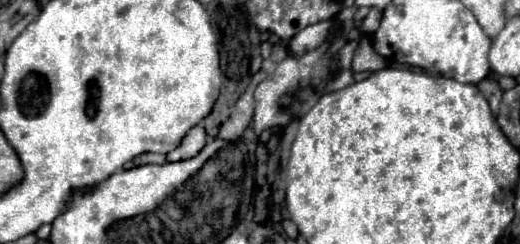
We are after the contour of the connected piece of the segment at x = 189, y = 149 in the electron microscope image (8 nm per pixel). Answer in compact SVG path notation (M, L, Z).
M197 125L197 127L193 127L193 129L187 133L187 137L183 139L183 143L181 143L177 149L173 149L171 153L167 153L167 161L191 159L191 157L195 157L205 145L207 145L207 135L205 135L203 127Z

